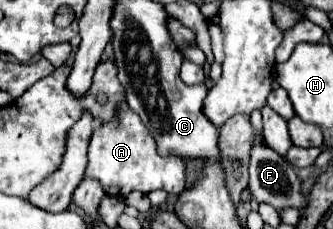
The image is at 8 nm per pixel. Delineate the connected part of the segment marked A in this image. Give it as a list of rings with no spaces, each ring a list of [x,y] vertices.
[[[125,101],[119,103],[113,121],[95,127],[89,143],[87,175],[99,179],[105,193],[113,197],[123,197],[133,189],[141,193],[165,189],[167,193],[177,195],[185,187],[185,163],[175,157],[159,157],[153,137],[139,121],[139,115],[131,113]]]

